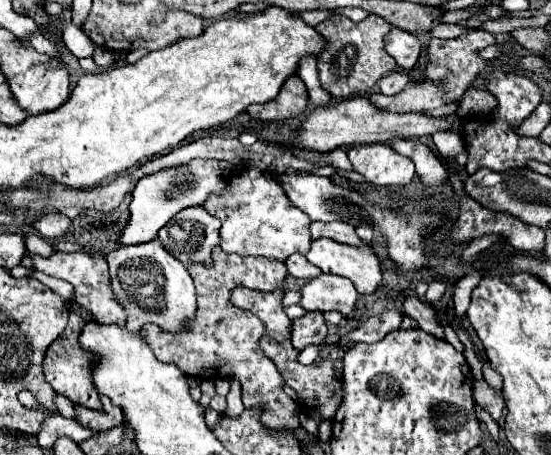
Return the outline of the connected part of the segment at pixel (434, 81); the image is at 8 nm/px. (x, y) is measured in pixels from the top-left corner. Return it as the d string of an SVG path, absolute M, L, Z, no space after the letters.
M470 31L460 35L458 39L452 41L442 41L442 39L432 39L428 45L428 67L426 67L426 79L414 85L408 85L402 93L398 95L382 95L382 93L372 93L368 99L376 109L388 111L388 113L412 113L412 111L424 111L424 109L434 109L442 107L452 101L460 101L464 91L472 87L472 81L486 73L488 61L478 57L478 51L484 49L486 45L494 45L494 35L486 31Z

